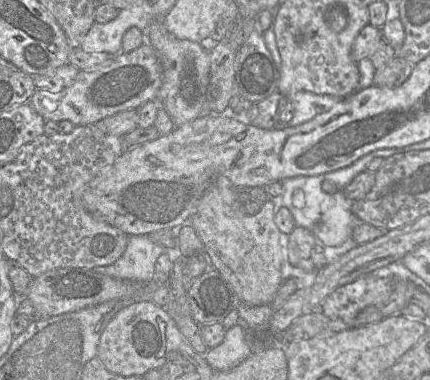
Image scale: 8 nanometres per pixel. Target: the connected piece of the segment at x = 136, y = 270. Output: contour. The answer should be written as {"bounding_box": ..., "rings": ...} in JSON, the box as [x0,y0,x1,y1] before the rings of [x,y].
{"bounding_box":[92,235,165,284],"rings":[[[131,235],[124,253],[113,264],[92,268],[95,272],[118,279],[148,284],[154,278],[155,263],[165,249],[148,235]]]}

